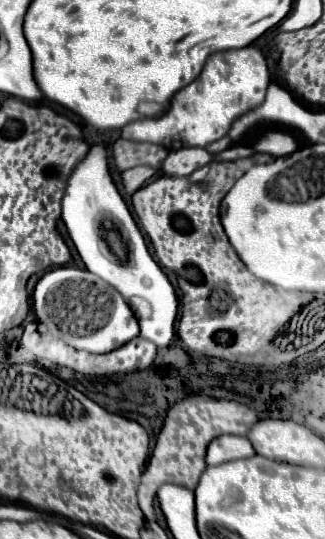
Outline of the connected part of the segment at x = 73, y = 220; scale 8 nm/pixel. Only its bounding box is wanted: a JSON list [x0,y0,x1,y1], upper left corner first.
[61,145,179,347]

